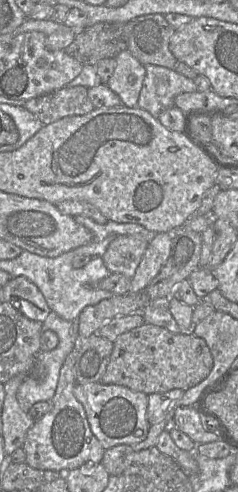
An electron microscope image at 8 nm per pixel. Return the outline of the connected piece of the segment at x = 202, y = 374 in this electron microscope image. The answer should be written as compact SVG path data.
M144 322L121 334L113 343L112 353L100 382L124 386L146 395L173 389L186 391L204 380L213 367L209 347L204 339L192 333L192 328L172 333L163 327Z

